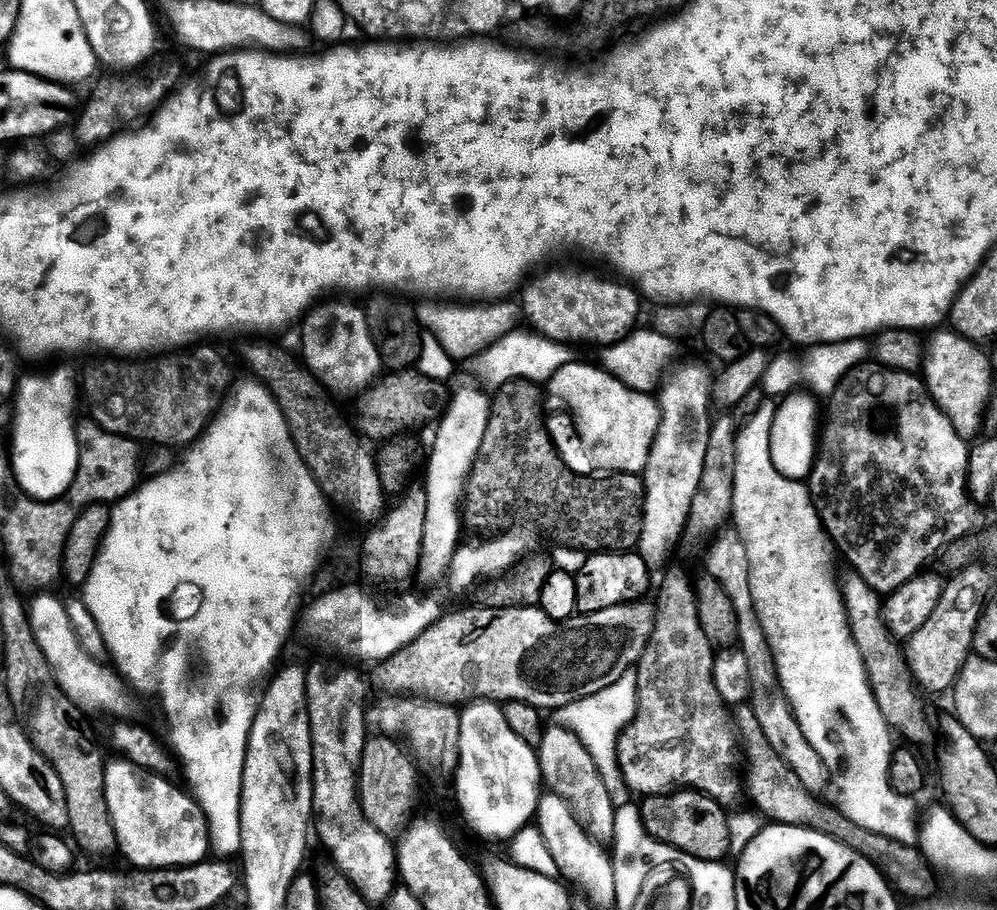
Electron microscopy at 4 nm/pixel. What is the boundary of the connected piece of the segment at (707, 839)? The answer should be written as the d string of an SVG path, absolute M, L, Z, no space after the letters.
M676 790L671 795L649 796L639 805L644 828L649 836L663 844L669 844L679 852L692 855L696 859L723 861L724 855L729 855L732 847L730 830L728 829L729 813L716 800L711 800L711 795L693 790Z

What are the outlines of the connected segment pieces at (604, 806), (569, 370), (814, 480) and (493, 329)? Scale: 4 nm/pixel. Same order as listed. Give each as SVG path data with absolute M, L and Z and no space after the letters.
M551 727L545 730L544 737L538 743L540 774L547 791L560 796L572 807L572 813L580 819L580 824L596 843L611 845L615 838L617 805L612 803L610 790L606 790L606 782L602 782L602 774L598 774L598 766L594 766L590 750L586 750L586 746L582 746L580 739L570 730Z
M579 362L564 364L562 370L552 375L552 392L572 411L576 419L576 432L594 467L601 468L599 471L604 474L643 473L660 429L659 401L649 393L628 388L603 367L595 366Z
M865 362L857 365L855 369L848 373L834 389L828 404L828 429L822 432L822 447L817 451L816 458L812 466L810 477L810 491L812 501L816 504L816 512L820 516L820 523L824 525L824 531L835 551L840 552L848 559L848 564L855 575L861 576L874 591L881 594L891 594L897 592L903 584L911 584L917 579L916 576L932 559L939 557L949 544L956 543L971 537L972 527L976 524L977 505L974 503L968 490L968 454L970 451L969 441L961 438L958 430L946 418L946 414L938 405L932 401L931 394L928 393L925 381L919 375L904 372L904 378L910 378L910 382L918 383L918 390L910 390L910 398L896 398L896 402L886 400L886 390L888 390L888 380L890 376L896 376L894 369L884 367L879 362Z
M503 300L489 304L462 306L442 306L440 302L428 302L417 309L417 319L421 327L431 336L438 338L443 349L457 362L472 360L487 351L501 339L515 331L523 321L523 305L514 300Z

